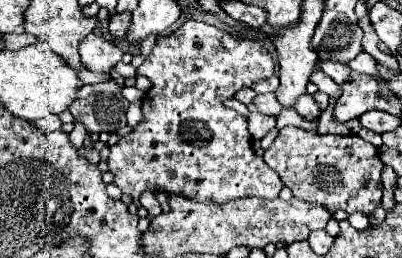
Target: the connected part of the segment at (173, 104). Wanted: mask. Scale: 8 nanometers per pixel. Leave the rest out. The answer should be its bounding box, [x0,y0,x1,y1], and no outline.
[107,20,283,206]

